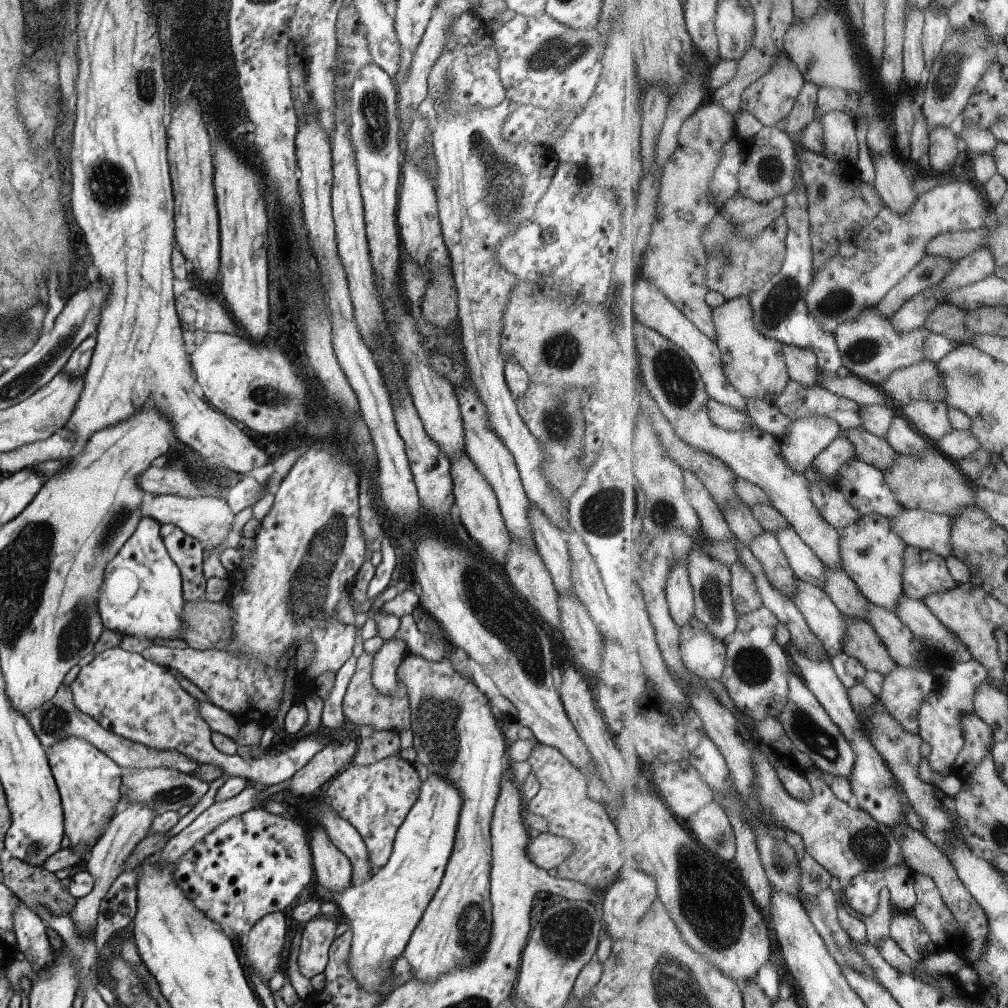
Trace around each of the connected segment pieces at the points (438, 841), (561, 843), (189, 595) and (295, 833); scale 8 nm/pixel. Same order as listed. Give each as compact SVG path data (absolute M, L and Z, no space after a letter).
M429 773L426 781L421 784L416 803L410 808L406 819L396 834L388 862L374 872L369 880L360 886L351 885L344 892L332 893L321 886L316 886L316 892L321 901L334 902L349 920L352 943L350 944L348 968L350 968L354 980L358 982L358 986L362 986L366 992L381 992L388 976L393 975L393 965L399 956L403 955L412 932L418 926L430 900L440 887L448 860L452 855L456 824L458 824L458 816L462 810L462 792L458 790L456 784L450 784L444 776Z
M542 832L537 838L530 840L526 854L538 868L549 871L558 868L558 864L562 864L574 850L574 844L570 840Z
M171 523L161 526L161 536L168 555L180 570L183 598L191 602L200 600L207 592L207 579L203 572L203 544Z
M263 805L228 818L178 858L174 866L174 880L186 898L237 941L264 916L284 913L314 876L303 821L296 816L270 814Z

